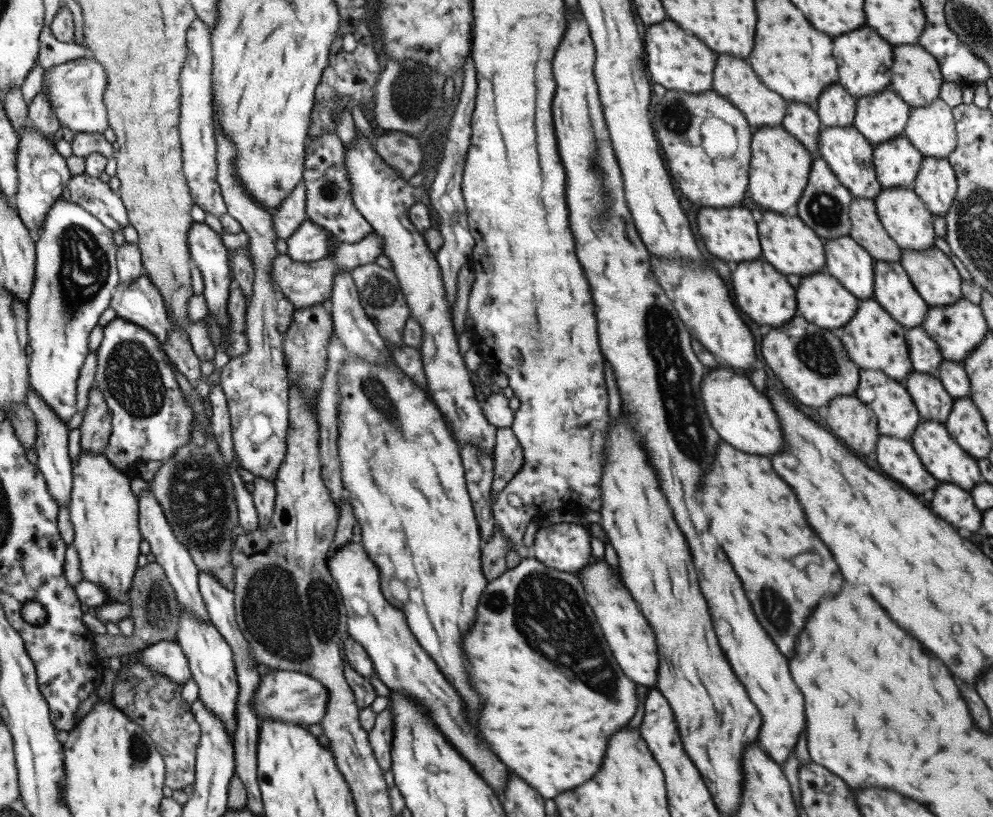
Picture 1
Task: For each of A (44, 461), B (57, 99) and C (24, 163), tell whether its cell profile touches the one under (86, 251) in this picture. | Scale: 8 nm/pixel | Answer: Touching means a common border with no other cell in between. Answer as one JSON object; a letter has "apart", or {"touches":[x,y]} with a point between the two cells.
{"A":{"touches":[48,403]},"B":"apart","C":{"touches":[46,217]}}

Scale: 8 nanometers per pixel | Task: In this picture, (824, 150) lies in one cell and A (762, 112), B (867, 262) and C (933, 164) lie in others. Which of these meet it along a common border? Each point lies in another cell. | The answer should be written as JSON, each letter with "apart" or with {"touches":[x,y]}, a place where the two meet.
{"A":"apart","B":"apart","C":"apart"}

